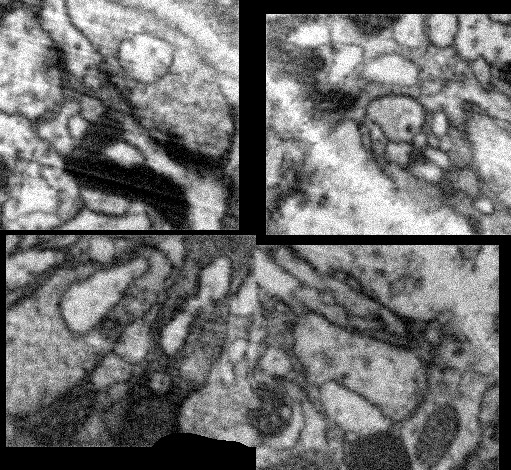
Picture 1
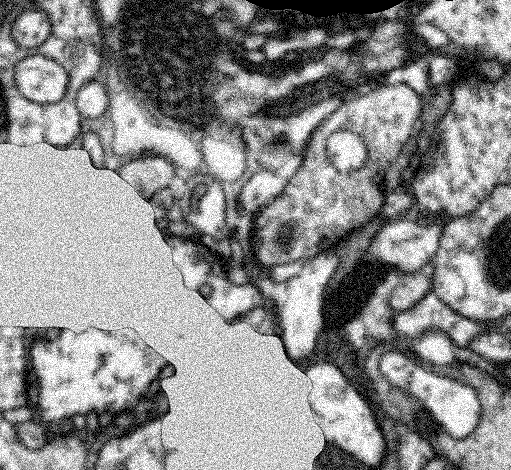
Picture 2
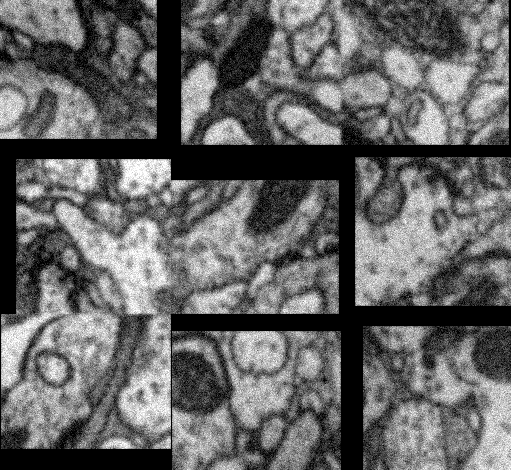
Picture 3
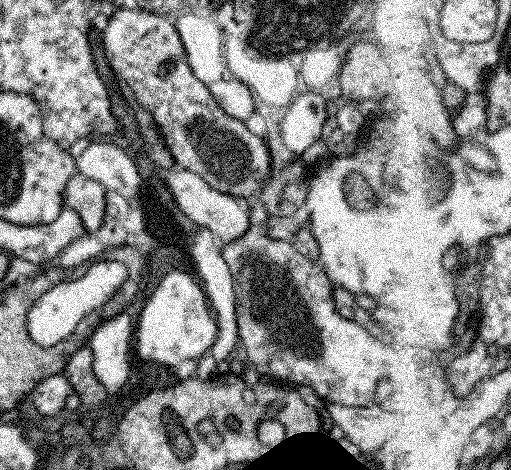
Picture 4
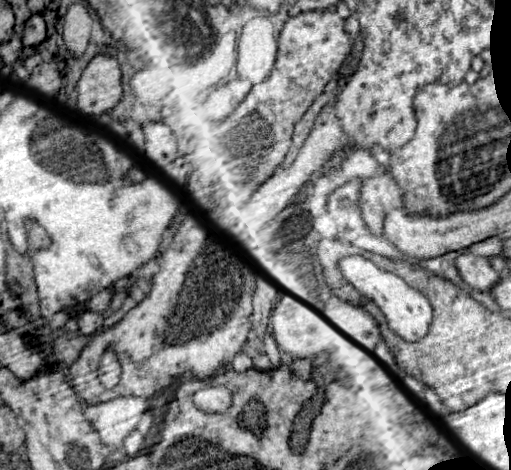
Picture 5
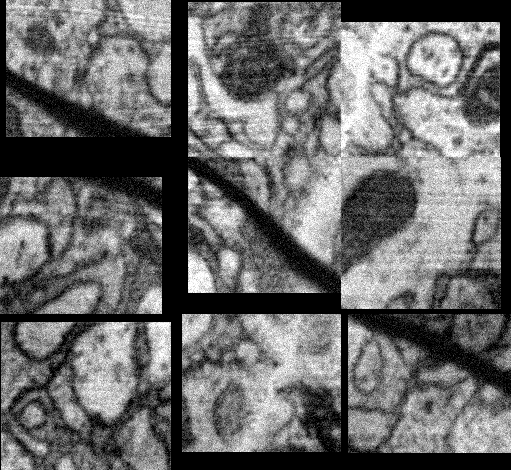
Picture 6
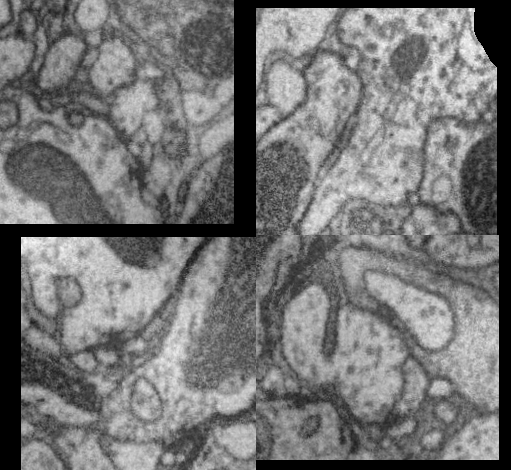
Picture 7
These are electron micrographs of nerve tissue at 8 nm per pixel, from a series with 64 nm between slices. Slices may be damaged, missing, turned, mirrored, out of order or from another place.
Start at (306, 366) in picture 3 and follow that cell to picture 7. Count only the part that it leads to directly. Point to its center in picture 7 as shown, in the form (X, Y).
(28, 22)

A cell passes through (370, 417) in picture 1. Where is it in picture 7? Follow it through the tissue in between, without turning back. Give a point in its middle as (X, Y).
(134, 460)

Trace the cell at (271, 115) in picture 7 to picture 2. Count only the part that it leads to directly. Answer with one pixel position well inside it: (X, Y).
(264, 187)

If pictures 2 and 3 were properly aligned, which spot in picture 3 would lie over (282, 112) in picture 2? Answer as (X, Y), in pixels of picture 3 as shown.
(497, 26)

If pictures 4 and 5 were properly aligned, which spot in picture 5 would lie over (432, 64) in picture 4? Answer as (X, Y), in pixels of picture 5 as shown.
(22, 70)

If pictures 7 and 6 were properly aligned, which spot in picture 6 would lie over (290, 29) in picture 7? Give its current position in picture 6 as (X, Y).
(157, 15)

